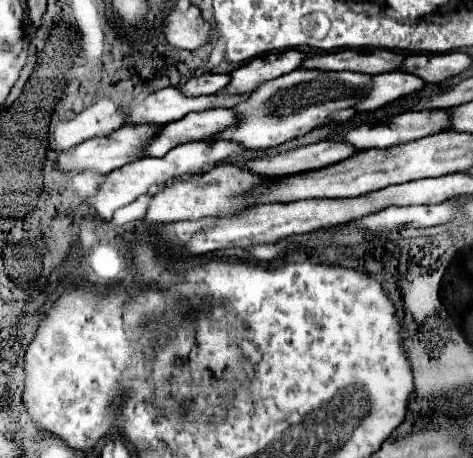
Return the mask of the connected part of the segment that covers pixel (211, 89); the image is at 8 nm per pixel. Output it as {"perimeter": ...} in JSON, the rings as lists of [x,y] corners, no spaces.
{"perimeter":[[[205,73],[205,75],[201,75],[201,77],[189,79],[189,81],[181,87],[181,91],[183,91],[185,95],[191,95],[191,97],[197,97],[197,95],[213,95],[213,93],[223,91],[227,85],[229,85],[229,75]]]}

